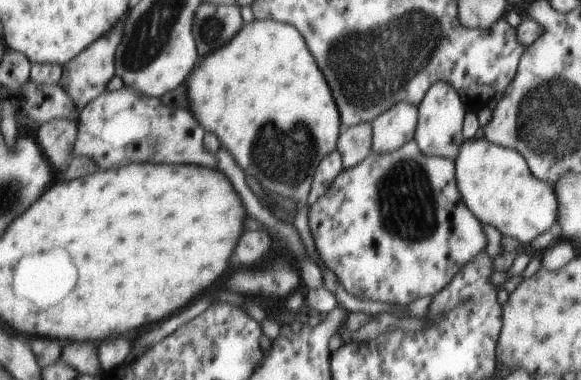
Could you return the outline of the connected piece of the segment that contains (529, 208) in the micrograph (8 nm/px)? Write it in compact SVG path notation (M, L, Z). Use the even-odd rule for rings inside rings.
M469 138L467 142L463 142L462 150L454 161L459 162L459 190L463 190L463 198L467 198L467 206L471 206L471 210L475 210L479 218L483 218L484 225L495 227L502 235L517 238L521 250L529 250L530 242L558 222L561 207L557 192L552 184L543 182L531 172L526 159L518 151L489 142L485 138Z

